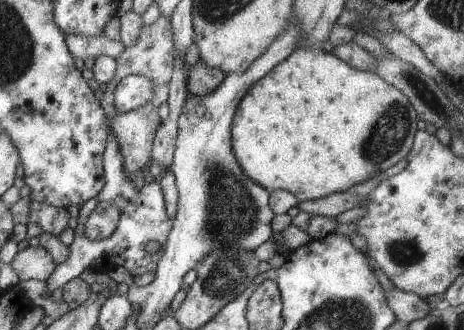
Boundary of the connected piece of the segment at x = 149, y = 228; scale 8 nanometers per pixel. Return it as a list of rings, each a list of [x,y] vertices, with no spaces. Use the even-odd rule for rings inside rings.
[[[111,125],[104,146],[102,169],[104,178],[103,188],[97,195],[91,197],[91,199],[78,207],[77,227],[73,230],[73,241],[67,247],[67,258],[61,264],[57,264],[44,281],[44,291],[47,294],[51,294],[57,288],[62,288],[67,281],[78,277],[85,269],[91,269],[98,273],[109,272],[121,266],[132,276],[139,276],[156,267],[156,262],[159,260],[163,245],[166,243],[167,235],[172,227],[171,217],[166,215],[165,203],[157,178],[152,183],[143,185],[139,191],[135,189],[131,176],[124,172],[124,162]],[[100,202],[114,204],[117,212],[120,214],[120,219],[112,235],[103,240],[90,241],[83,236],[83,227],[90,212]],[[149,241],[157,242],[157,245],[159,245],[159,251],[155,251],[153,255],[145,253],[145,246]]]

